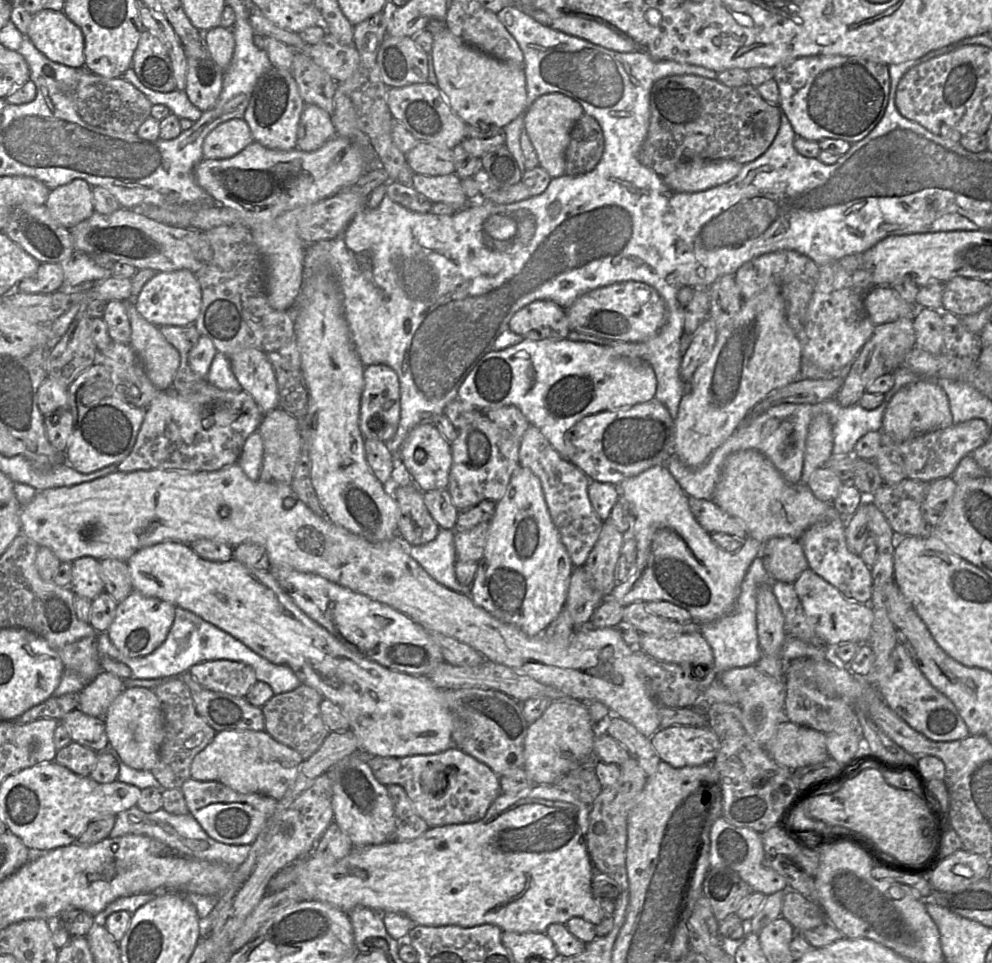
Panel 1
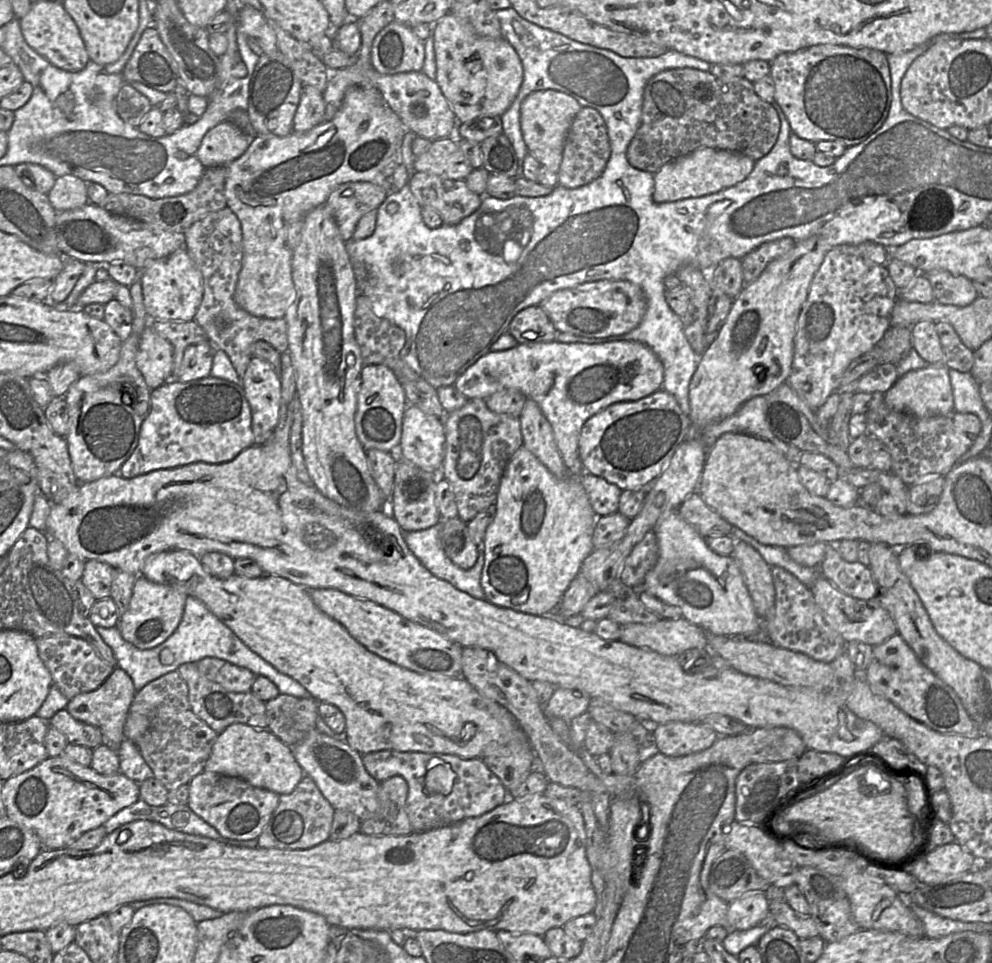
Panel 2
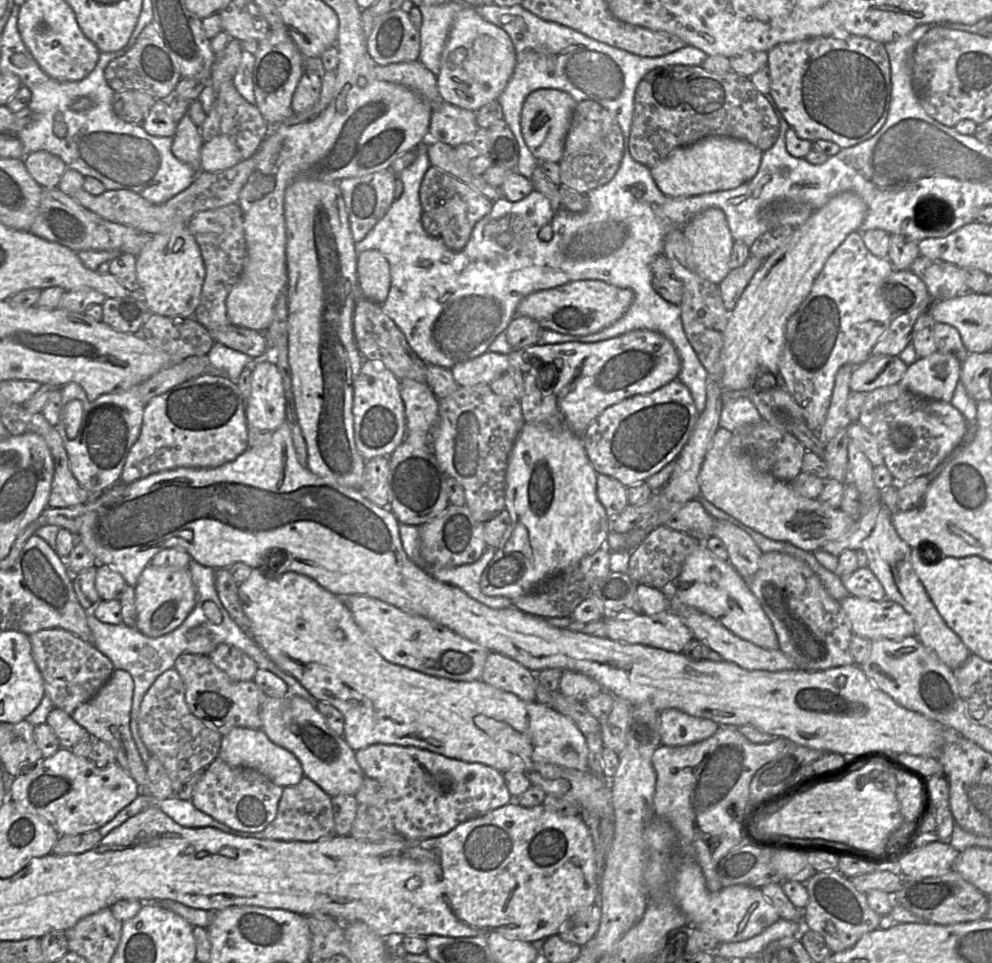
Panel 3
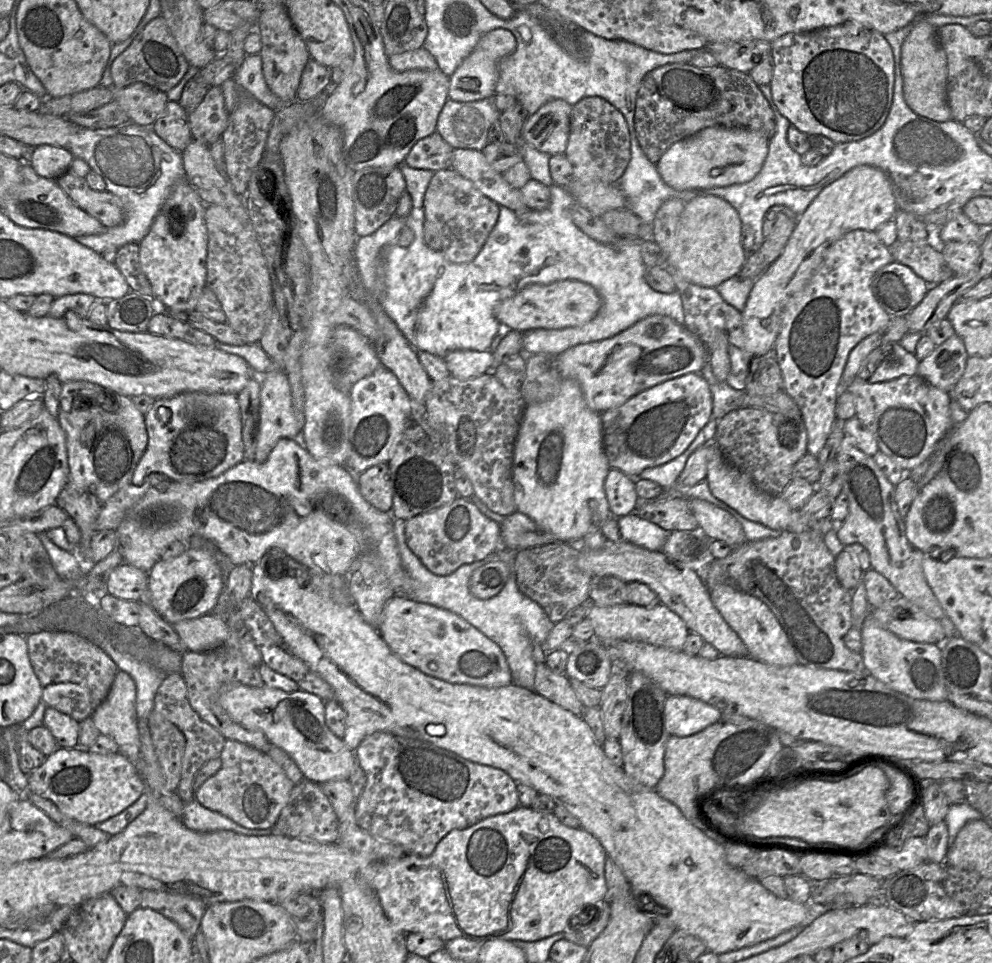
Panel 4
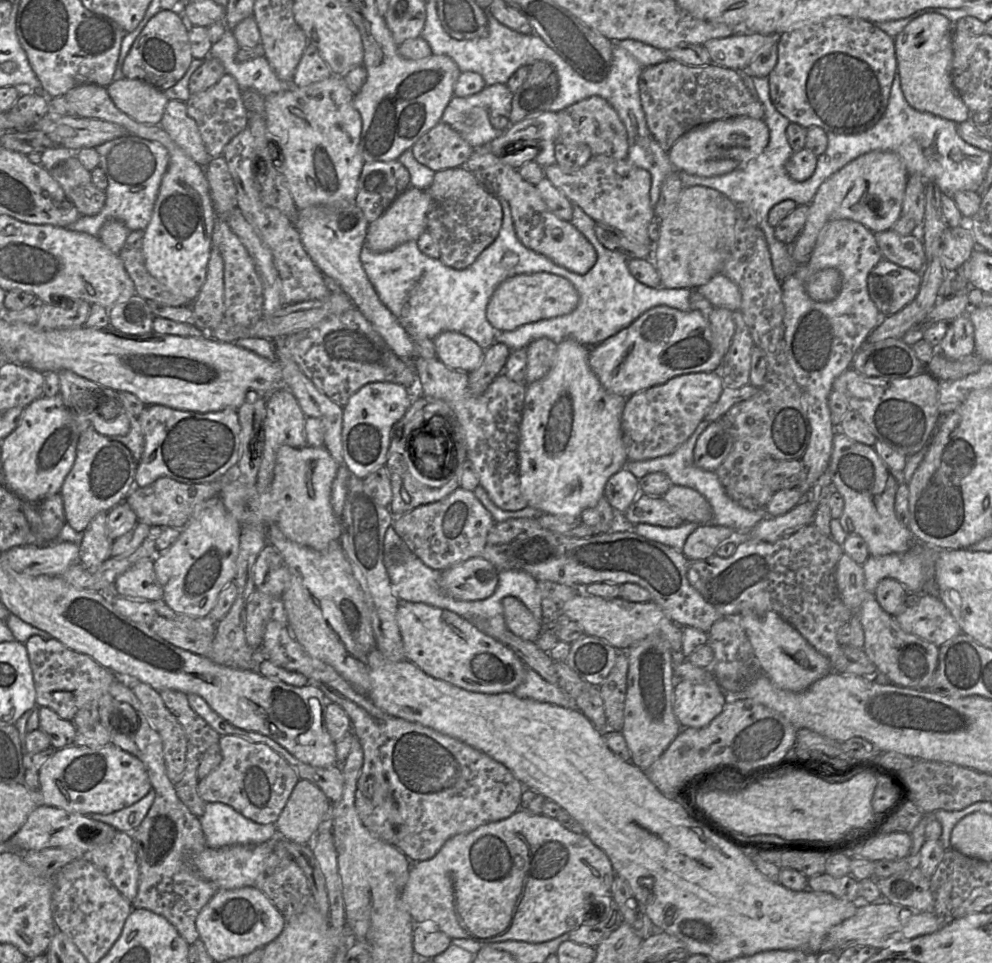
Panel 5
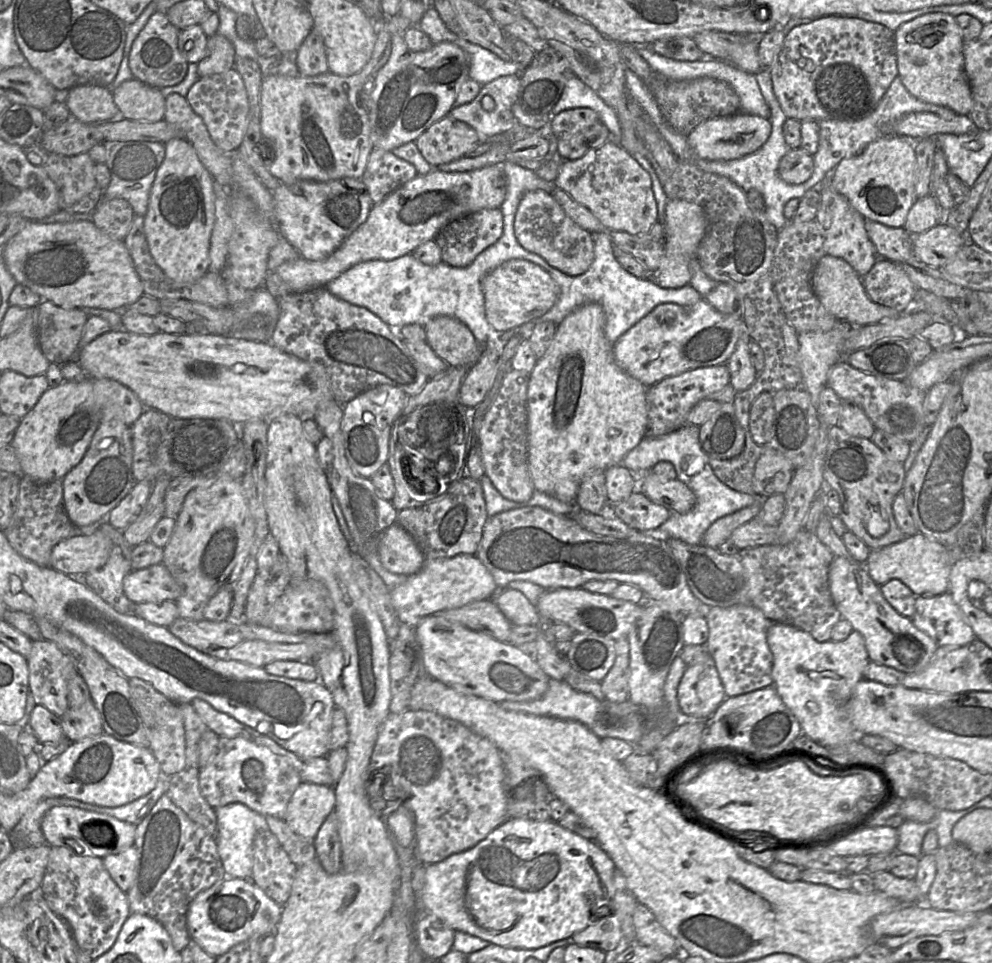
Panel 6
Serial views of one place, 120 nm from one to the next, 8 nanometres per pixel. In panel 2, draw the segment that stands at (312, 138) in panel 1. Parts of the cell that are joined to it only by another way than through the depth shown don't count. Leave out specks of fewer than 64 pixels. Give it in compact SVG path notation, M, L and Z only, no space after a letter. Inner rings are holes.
M303 85L300 101L293 118L293 130L306 132L324 121L323 91L312 85Z

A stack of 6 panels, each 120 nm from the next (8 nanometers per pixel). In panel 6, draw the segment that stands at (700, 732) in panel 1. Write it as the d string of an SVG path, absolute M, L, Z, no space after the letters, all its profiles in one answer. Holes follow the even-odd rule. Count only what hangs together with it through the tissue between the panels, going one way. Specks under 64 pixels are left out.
M708 650L703 661L686 667L678 686L677 699L679 707L686 718L693 720L708 719L726 699L714 660Z

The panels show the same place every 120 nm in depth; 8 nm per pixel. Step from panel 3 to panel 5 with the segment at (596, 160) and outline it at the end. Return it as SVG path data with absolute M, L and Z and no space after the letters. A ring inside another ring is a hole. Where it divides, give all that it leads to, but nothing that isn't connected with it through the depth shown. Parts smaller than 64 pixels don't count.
M591 96L587 99L570 105L562 109L558 113L559 120L559 140L567 145L581 145L585 144L591 149L592 155L608 155L616 159L626 159L628 155L628 139L627 131L620 120L615 109L602 97Z

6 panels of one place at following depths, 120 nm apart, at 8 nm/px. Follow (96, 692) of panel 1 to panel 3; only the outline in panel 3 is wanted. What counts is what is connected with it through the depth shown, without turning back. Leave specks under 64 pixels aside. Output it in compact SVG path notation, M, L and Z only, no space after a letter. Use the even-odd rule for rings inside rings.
M115 669L105 686L89 701L81 704L71 714L95 741L104 741L114 750L117 763L124 768L140 788L140 795L147 794L147 768L133 740L130 720L134 681L124 670Z

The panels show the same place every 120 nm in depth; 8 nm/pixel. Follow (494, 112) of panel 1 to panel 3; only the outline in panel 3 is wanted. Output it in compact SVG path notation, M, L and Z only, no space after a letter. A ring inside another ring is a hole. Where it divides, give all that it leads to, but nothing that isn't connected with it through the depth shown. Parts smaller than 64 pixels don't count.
M465 5L454 19L440 62L437 86L441 100L476 112L503 92L513 74L516 53L505 31L483 19L475 7Z

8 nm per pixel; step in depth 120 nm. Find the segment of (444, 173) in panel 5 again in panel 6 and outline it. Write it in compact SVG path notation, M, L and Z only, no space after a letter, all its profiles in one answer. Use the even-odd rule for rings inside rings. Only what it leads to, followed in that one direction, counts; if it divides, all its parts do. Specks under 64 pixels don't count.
M500 208L483 209L444 226L434 238L445 264L453 267L468 266L482 251L495 243L503 232L503 215Z

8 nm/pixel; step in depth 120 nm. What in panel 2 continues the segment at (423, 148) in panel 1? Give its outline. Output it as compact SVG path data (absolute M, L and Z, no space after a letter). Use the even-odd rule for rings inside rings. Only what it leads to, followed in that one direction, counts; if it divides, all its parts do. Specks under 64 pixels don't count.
M452 138L432 141L429 149L415 158L413 168L415 172L426 172L452 180L465 179L474 170L457 141Z

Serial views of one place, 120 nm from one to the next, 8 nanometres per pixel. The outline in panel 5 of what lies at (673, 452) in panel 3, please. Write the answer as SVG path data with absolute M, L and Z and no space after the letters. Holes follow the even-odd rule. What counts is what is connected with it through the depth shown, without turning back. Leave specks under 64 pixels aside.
M696 372L676 376L628 397L621 418L628 461L654 459L677 450L717 402L723 388L718 372Z

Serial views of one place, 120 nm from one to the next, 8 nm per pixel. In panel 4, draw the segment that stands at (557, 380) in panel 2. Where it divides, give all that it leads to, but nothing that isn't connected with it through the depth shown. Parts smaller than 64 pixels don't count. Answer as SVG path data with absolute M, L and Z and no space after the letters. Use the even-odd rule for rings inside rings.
M651 315L611 338L573 346L556 359L562 379L576 380L588 407L604 413L665 381L700 373L708 351L684 325L668 316ZM453 350L444 360L450 375L460 380L468 380L490 372L494 357L490 350Z

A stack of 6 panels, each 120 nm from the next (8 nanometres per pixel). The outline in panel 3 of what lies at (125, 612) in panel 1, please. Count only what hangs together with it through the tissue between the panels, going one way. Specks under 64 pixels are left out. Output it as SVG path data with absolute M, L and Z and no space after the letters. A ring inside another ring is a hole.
M149 565L138 579L135 594L136 629L150 638L166 635L178 628L196 603L196 589L188 567L177 569Z

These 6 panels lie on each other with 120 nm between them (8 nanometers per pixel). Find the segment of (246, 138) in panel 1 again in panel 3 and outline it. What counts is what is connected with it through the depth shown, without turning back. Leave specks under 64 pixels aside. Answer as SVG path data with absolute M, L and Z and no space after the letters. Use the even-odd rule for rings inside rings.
M220 133L201 147L201 170L218 172L242 161L239 149L226 135Z

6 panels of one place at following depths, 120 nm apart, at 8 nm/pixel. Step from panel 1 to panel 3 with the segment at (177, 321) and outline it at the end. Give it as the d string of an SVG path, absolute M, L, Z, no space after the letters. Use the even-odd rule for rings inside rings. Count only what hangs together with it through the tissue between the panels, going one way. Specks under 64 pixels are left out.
M187 224L151 235L151 240L137 256L136 272L141 295L152 314L170 318L194 317L205 280L205 265Z

